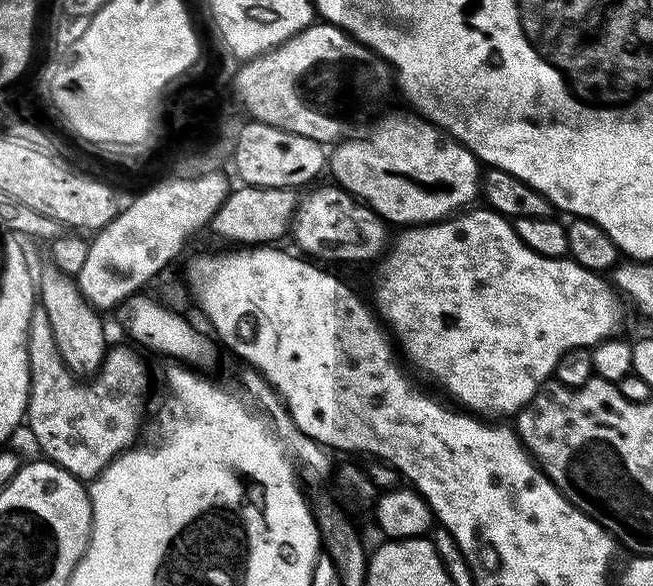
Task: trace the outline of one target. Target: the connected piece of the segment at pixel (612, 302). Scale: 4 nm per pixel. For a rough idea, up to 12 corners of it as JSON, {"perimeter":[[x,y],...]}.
{"perimeter":[[487,206],[376,276],[399,355],[508,418],[624,312]]}

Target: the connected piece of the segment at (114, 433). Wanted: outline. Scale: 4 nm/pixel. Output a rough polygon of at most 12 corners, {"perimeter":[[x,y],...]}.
{"perimeter":[[46,310],[28,327],[28,424],[81,482],[141,439],[148,368],[109,347],[87,383]]}

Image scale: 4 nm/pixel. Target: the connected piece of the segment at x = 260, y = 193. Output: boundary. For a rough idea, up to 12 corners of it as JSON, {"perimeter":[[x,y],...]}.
{"perimeter":[[236,186],[210,232],[268,246],[292,226],[291,188]]}

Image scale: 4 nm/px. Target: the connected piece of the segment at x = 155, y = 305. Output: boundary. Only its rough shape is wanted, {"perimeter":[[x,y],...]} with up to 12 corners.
{"perimeter":[[133,294],[118,308],[141,349],[208,370],[213,337],[175,307]]}

